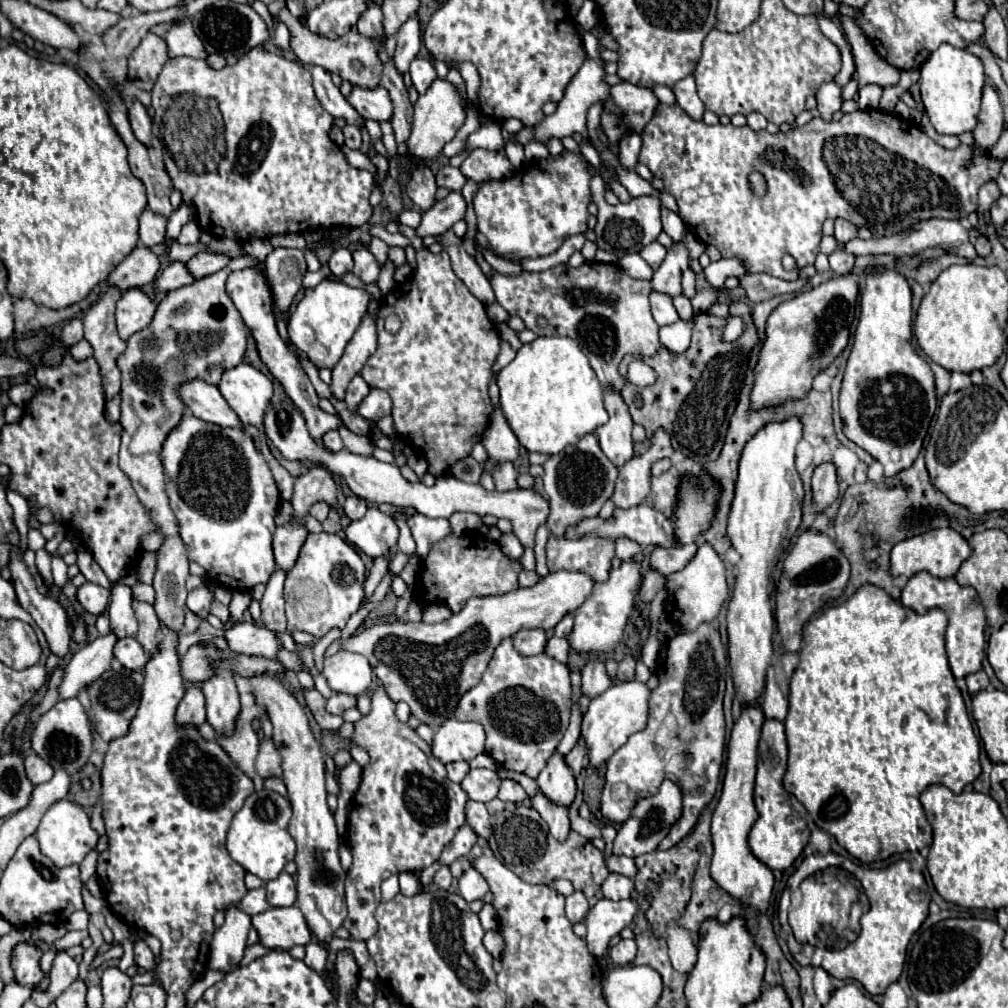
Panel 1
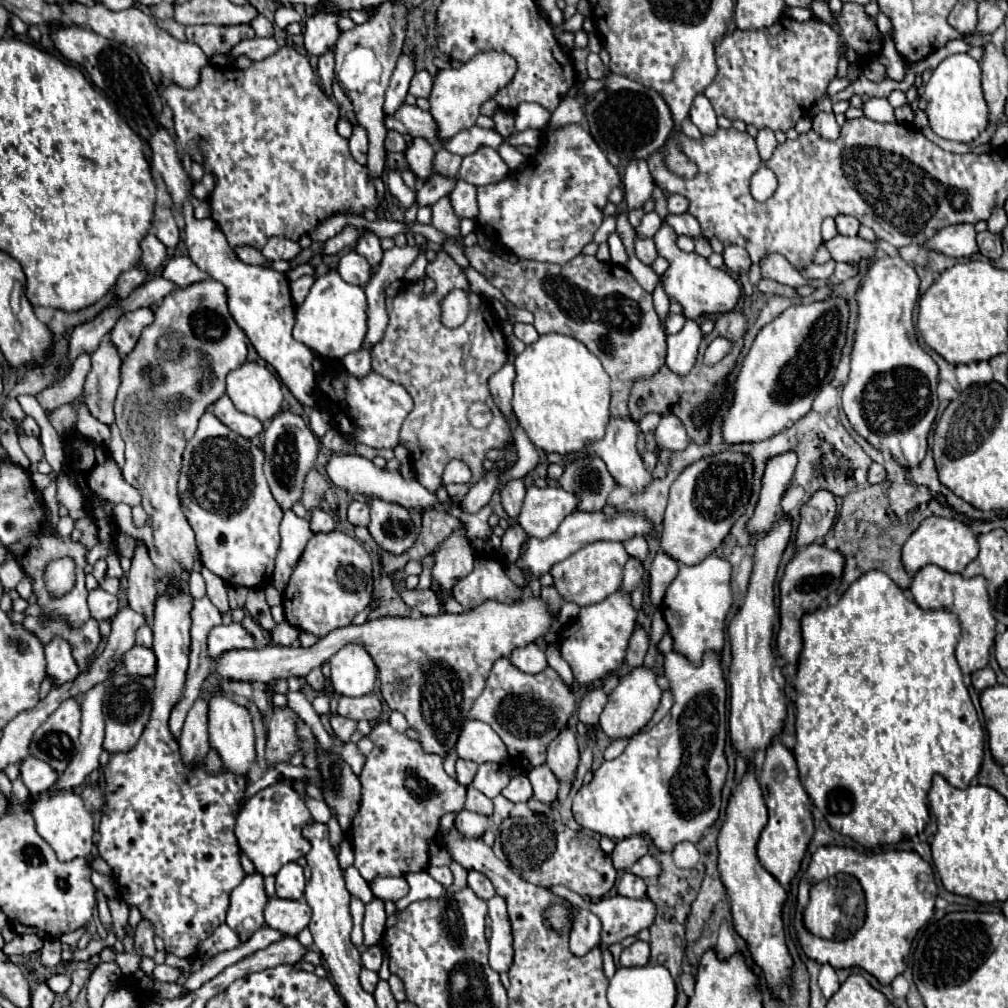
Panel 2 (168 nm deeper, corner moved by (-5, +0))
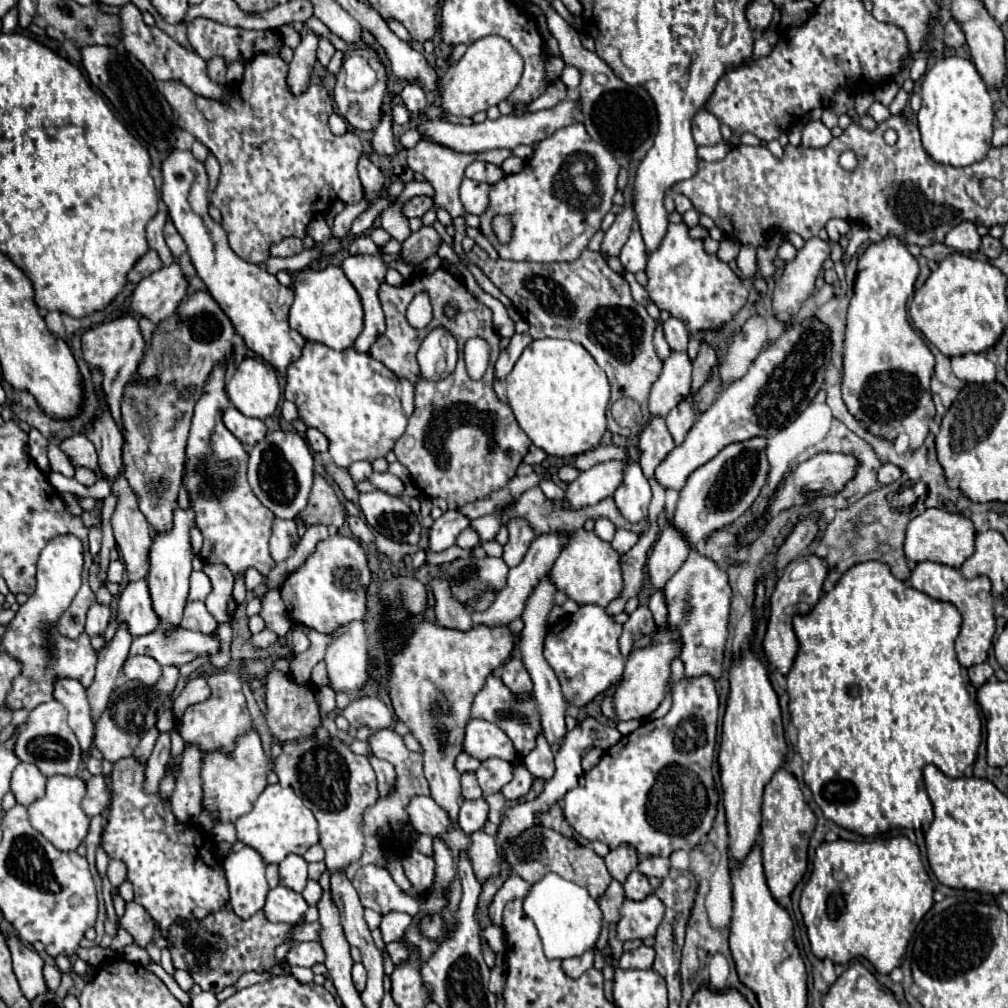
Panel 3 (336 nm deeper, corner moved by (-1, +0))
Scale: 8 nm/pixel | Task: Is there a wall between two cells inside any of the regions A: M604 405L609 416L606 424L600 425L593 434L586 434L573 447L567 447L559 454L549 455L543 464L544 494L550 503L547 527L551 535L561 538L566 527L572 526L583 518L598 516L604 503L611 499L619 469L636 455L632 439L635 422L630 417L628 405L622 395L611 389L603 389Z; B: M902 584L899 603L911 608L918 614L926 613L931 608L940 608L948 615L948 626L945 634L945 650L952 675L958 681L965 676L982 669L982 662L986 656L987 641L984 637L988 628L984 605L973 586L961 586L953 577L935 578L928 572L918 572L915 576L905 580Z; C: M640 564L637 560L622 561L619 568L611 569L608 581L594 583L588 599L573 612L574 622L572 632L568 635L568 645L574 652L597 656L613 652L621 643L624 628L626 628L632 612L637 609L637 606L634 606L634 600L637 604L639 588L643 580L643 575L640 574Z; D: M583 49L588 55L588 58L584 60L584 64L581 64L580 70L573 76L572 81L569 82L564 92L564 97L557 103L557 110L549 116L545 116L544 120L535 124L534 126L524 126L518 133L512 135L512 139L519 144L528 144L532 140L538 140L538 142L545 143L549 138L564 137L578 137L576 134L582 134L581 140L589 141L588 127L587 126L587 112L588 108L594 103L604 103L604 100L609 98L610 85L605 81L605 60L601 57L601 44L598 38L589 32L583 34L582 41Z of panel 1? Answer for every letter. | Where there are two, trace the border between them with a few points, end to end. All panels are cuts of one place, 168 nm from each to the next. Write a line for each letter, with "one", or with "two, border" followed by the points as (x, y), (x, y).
A: two, border (595, 433), (601, 451), (619, 468)
B: one
C: one
D: one

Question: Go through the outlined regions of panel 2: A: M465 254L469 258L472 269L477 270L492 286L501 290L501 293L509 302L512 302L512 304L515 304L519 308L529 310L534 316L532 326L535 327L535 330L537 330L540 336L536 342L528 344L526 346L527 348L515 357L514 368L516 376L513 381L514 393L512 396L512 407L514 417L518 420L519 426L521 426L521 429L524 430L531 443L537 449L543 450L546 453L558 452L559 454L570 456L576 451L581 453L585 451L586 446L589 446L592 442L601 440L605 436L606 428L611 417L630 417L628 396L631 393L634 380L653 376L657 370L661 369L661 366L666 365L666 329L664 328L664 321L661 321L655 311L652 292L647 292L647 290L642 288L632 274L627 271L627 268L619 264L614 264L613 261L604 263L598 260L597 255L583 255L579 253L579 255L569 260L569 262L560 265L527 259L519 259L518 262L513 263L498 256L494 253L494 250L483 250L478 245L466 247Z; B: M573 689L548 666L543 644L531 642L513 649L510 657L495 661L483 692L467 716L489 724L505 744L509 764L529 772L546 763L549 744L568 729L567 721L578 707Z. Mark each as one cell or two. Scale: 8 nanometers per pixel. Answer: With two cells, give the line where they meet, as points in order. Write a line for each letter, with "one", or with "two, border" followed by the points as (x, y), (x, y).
A: two, border (540, 335), (549, 332), (570, 335), (595, 356), (609, 377), (609, 413), (612, 416)
B: two, border (510, 657), (510, 661), (516, 667), (527, 673), (536, 673), (547, 666)

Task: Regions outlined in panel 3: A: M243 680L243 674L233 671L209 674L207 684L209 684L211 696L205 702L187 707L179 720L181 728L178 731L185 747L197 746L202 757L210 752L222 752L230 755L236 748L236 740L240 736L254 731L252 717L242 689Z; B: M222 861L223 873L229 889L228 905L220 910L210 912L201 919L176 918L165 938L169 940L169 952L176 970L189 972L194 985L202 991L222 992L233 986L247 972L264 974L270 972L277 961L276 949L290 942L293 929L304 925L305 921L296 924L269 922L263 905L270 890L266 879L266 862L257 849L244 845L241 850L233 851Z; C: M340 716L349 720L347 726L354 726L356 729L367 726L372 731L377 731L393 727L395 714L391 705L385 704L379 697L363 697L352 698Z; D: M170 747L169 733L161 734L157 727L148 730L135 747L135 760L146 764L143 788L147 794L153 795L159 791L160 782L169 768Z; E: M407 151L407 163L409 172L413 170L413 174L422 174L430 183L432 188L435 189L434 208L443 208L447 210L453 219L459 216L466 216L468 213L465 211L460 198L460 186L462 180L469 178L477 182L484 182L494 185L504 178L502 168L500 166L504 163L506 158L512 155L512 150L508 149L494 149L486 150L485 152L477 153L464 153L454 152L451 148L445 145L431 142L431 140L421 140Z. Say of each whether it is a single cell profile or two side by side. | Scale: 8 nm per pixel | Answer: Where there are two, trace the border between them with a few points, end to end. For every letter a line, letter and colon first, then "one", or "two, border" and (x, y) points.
A: one
B: two, border (227, 906), (244, 918), (262, 909)
C: one
D: two, border (159, 732), (152, 748), (146, 763)
E: two, border (499, 167), (487, 161), (476, 160), (464, 170), (465, 176)

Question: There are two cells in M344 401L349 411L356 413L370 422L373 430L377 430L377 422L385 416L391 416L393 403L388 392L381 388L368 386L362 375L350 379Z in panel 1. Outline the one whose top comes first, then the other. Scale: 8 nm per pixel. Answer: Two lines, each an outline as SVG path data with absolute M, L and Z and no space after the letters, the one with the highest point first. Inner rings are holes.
M356 374L356 376L350 379L344 396L344 401L349 411L352 411L353 413L356 412L359 408L360 402L362 402L363 398L367 396L368 392L370 392L370 388L371 386L368 386L368 383L365 382L360 374Z
M370 388L367 396L360 402L356 410L357 416L361 416L370 422L373 430L377 430L377 422L385 416L391 416L393 403L388 392L381 388Z

